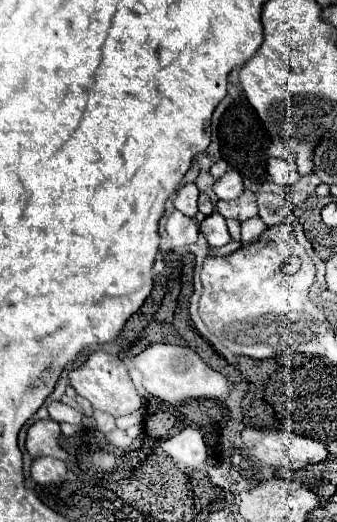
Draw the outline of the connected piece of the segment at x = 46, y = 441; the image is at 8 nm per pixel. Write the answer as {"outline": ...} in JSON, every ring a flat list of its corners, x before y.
{"outline":[[52,419,46,421,36,421,30,429,28,429,28,437,26,437,26,451,36,459,36,457,58,457,62,461,68,459,68,453,60,447,58,443,60,437,60,425]]}

